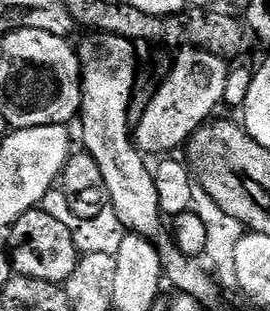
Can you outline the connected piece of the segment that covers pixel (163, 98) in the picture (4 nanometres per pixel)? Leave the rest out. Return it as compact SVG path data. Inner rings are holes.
M188 48L186 51L180 52L179 58L173 61L169 75L164 79L163 85L157 91L157 95L153 95L153 99L149 103L149 107L143 112L143 118L139 125L134 126L133 140L144 154L163 153L159 155L167 155L170 149L186 146L191 140L191 136L212 120L214 111L218 105L224 104L223 96L225 95L225 83L229 72L229 65L226 60L217 55L207 52L206 49Z

